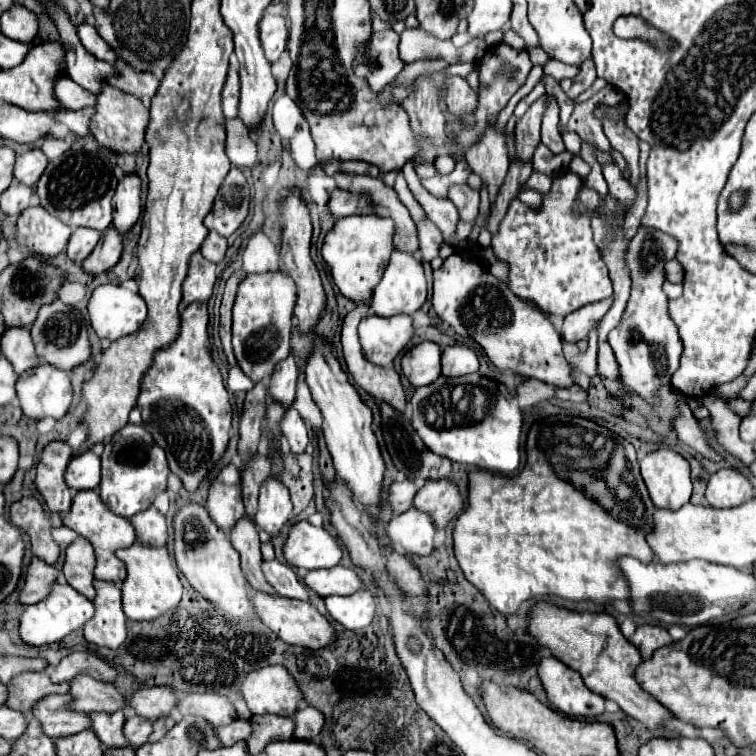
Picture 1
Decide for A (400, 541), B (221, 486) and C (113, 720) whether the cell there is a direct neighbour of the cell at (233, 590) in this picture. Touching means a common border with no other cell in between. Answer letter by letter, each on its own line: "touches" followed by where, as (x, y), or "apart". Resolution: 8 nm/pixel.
A: apart
B: touches (213, 521)
C: apart

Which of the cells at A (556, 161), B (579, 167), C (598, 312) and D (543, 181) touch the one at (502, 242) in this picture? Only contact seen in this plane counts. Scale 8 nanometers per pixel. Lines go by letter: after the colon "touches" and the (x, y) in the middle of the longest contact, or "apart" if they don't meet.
A: touches (561, 172)
B: touches (576, 174)
C: touches (587, 304)
D: touches (549, 189)

